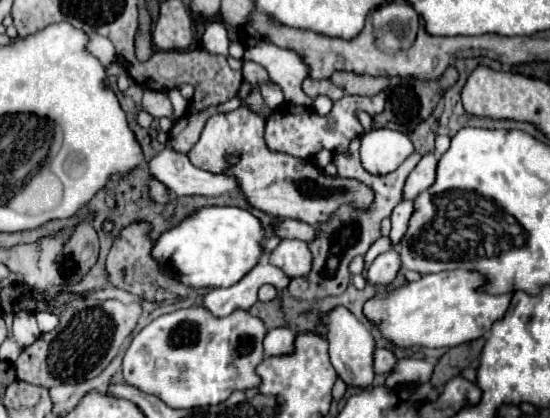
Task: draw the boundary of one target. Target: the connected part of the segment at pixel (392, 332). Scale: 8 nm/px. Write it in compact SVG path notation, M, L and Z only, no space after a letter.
M440 271L424 275L418 281L406 283L398 289L374 295L364 303L364 317L398 349L410 347L456 347L466 341L474 341L490 331L492 323L504 317L504 309L510 305L512 293L486 295L476 289L484 283L478 273L472 271Z

